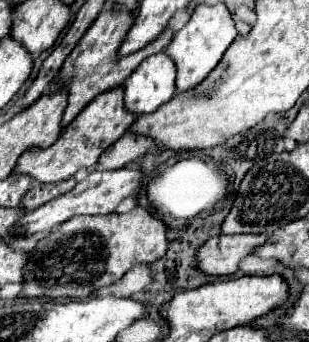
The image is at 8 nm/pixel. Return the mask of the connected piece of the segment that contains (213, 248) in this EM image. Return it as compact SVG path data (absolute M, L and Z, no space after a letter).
M215 235L197 251L197 269L205 275L233 275L243 257L265 243L265 235Z

